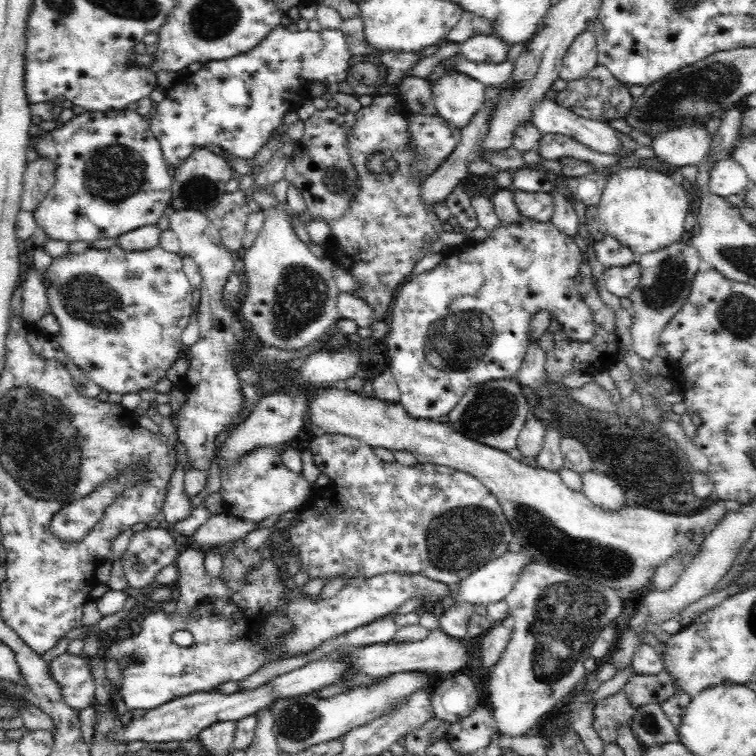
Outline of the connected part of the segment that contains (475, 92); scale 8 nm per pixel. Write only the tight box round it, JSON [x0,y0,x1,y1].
[428,72,485,129]

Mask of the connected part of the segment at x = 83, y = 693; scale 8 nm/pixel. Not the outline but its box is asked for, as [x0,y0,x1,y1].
[48,653,94,711]

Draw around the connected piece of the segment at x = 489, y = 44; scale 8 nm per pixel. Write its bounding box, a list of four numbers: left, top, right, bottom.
[457,34,510,63]

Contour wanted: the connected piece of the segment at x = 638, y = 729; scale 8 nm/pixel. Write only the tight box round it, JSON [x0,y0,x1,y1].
[630,704,679,747]

